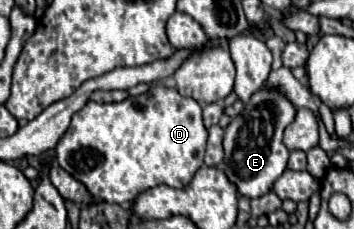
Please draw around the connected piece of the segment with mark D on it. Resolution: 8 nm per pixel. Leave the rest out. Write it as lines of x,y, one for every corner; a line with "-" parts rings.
156,84
150,86
148,92
140,96
130,96
122,102
86,102
86,106
74,114
70,128
60,138
56,146
56,160
68,174
80,180
90,190
90,194
94,194
94,198
124,204
136,200
138,194
158,184
168,184
172,188
186,186
196,170
204,164
206,138
208,130
202,122
200,104
192,98
180,96
176,88

